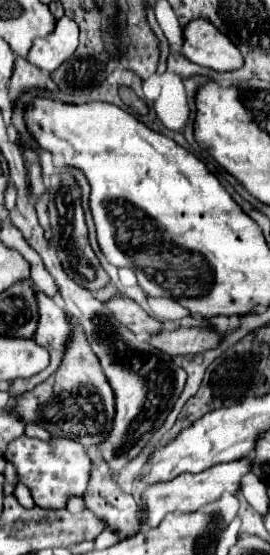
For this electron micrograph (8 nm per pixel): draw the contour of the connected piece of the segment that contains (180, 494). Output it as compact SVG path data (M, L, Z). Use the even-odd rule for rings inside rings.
M243 458L243 460L235 460L235 462L227 462L227 464L217 464L215 468L209 468L207 472L183 474L183 476L177 476L175 480L171 480L171 482L149 486L141 494L143 512L145 512L145 524L147 526L157 526L165 518L165 514L169 514L169 512L197 512L205 504L219 500L225 490L235 494L239 490L241 476L245 472L249 472L249 470L251 470L251 460Z

